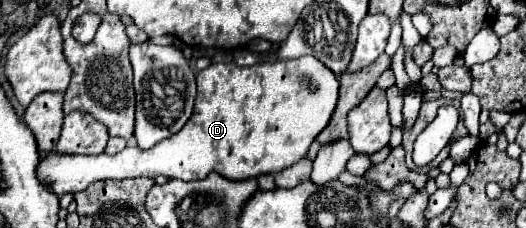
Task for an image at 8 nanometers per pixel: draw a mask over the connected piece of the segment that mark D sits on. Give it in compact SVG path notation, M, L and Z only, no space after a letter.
M302 56L298 60L277 60L274 63L265 62L264 64L254 64L254 66L238 66L238 64L210 64L208 68L200 70L196 74L196 84L198 84L198 96L196 96L196 104L194 104L194 112L190 116L190 120L184 124L184 128L174 134L172 138L166 138L162 140L158 146L154 146L152 150L146 150L142 152L138 146L126 146L122 152L110 156L110 154L98 154L98 156L70 156L70 154L48 154L42 162L42 166L38 168L38 176L42 182L48 182L50 188L60 196L64 192L78 192L78 190L84 190L86 186L90 186L94 180L106 180L106 178L138 178L138 176L146 176L146 178L156 178L156 176L168 176L168 178L180 178L180 180L200 180L200 178L206 178L210 172L218 172L230 180L244 180L244 178L254 178L262 172L270 174L270 172L280 172L288 166L292 166L294 162L302 160L312 144L312 140L322 132L322 128L326 128L332 112L334 112L334 104L338 102L338 78L336 74L326 68L318 58L314 56Z

